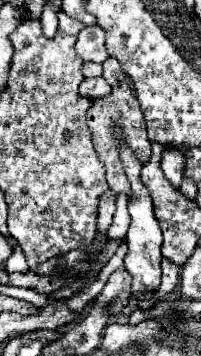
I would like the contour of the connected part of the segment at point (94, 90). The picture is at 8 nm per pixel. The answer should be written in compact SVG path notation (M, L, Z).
M92 77L92 79L84 79L80 85L80 95L84 97L106 97L112 91L112 87L106 83L104 77Z

